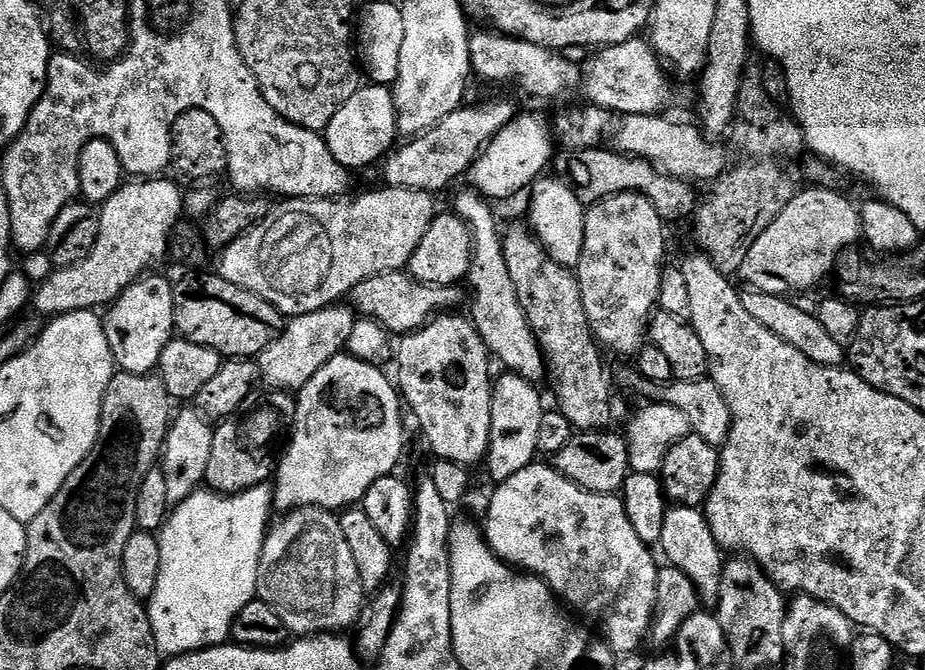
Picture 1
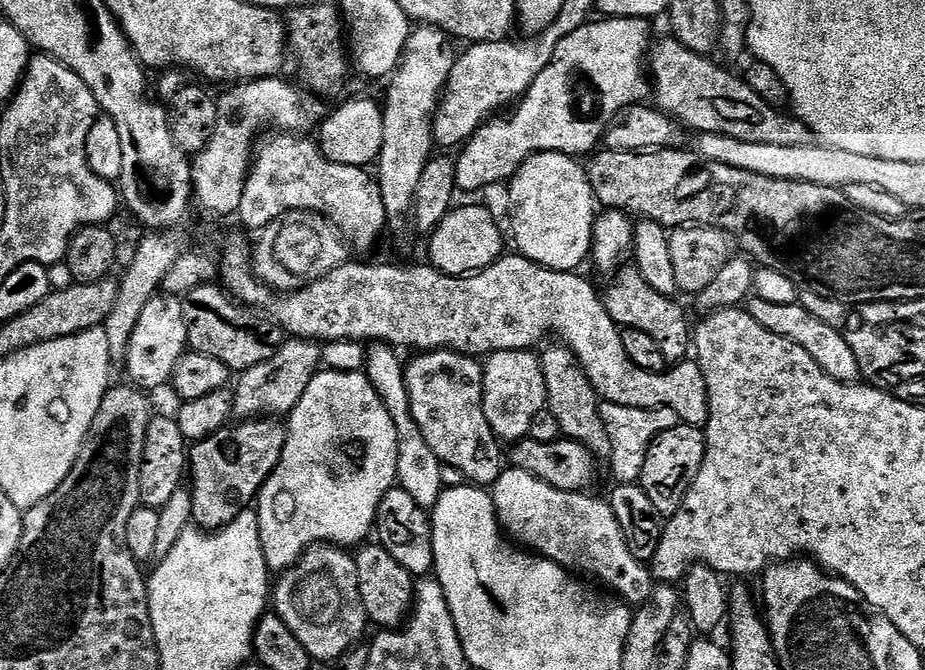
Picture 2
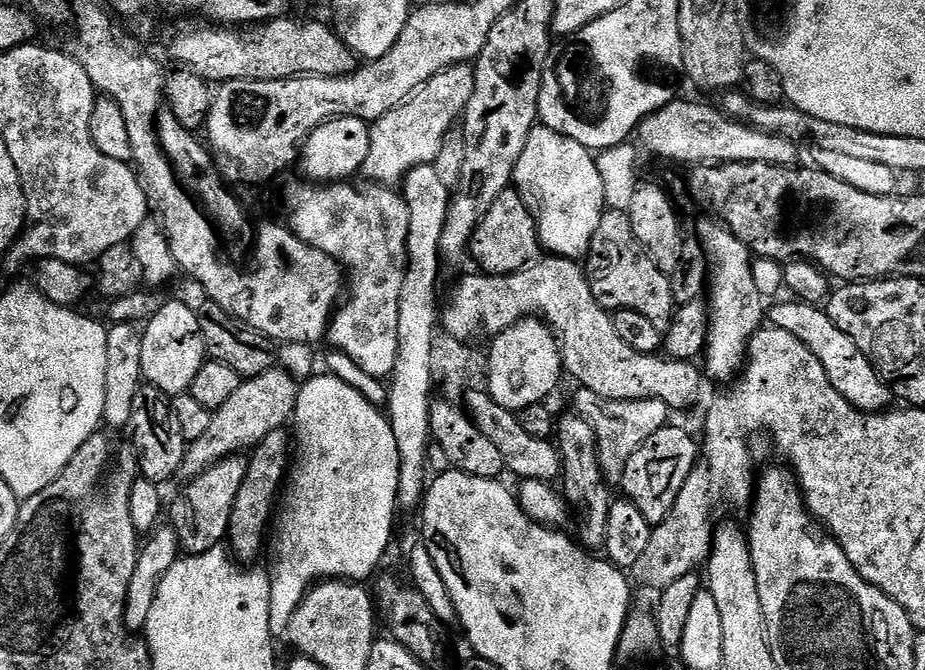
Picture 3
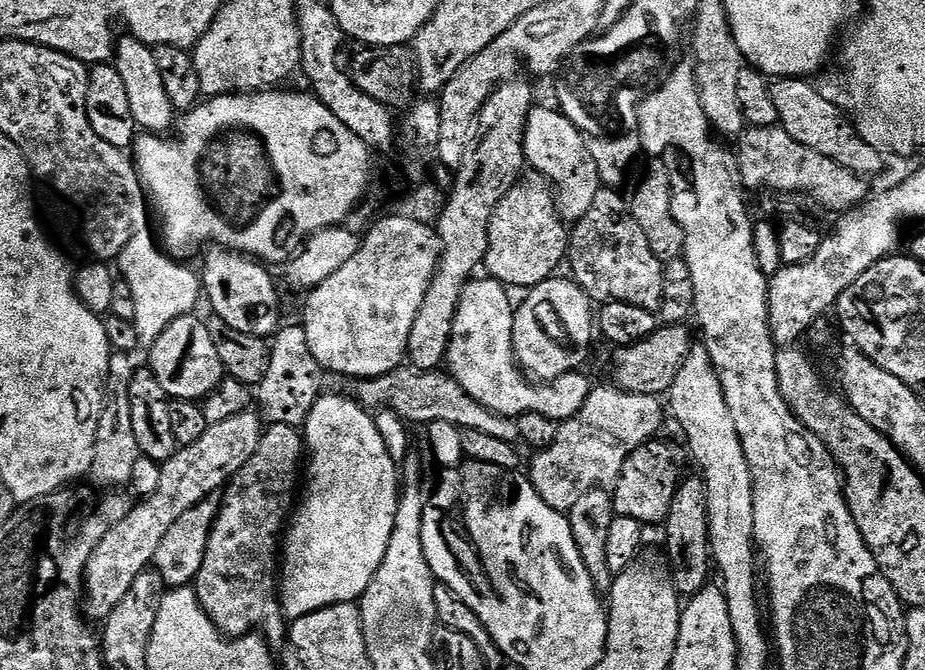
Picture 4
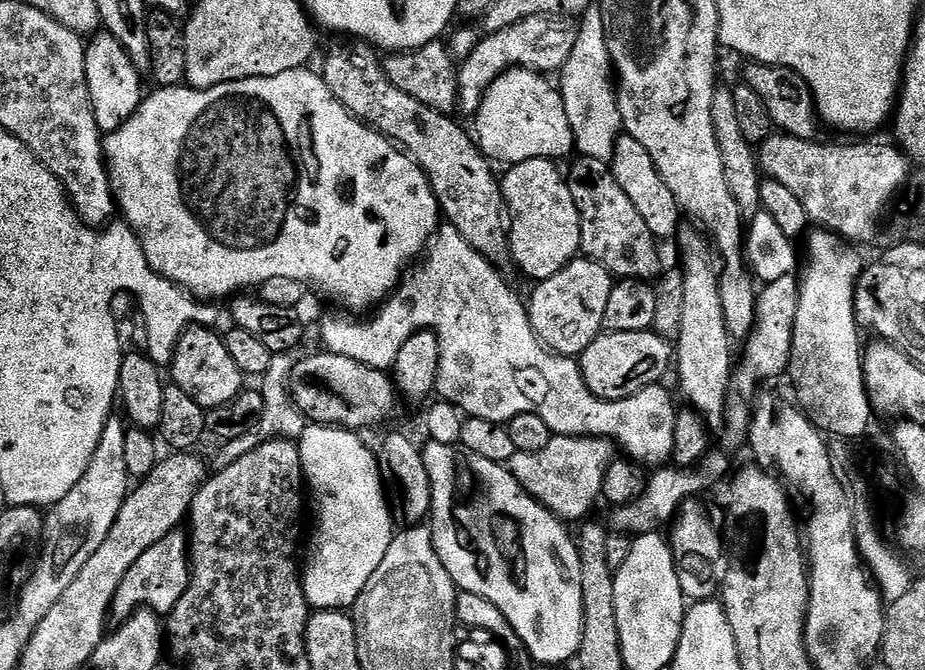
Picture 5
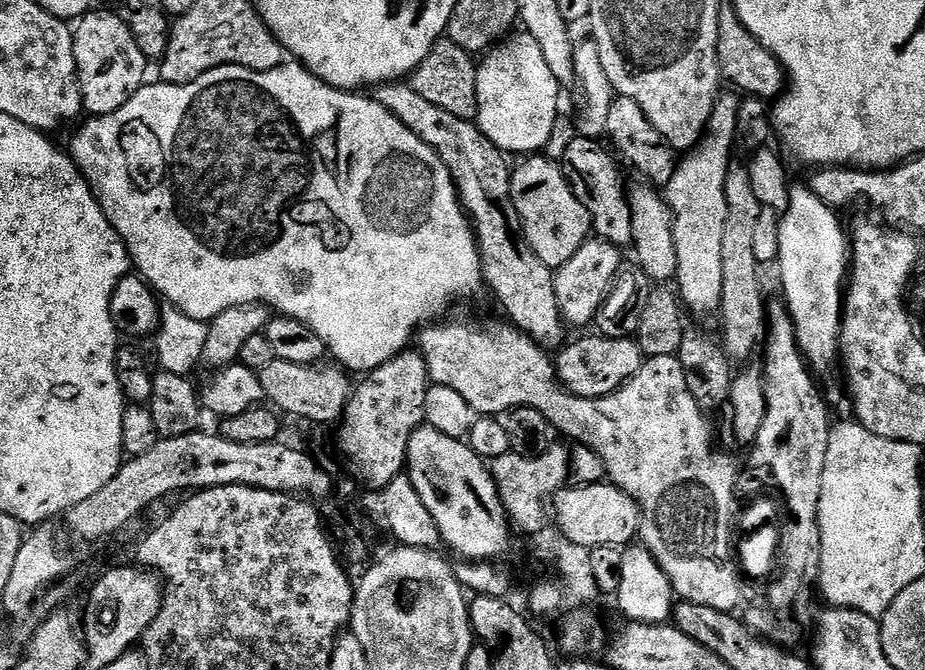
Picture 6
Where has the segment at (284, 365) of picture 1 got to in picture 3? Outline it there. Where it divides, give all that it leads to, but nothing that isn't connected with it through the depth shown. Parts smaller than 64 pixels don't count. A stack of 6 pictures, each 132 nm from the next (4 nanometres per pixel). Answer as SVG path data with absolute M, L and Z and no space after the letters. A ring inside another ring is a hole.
M277 366L271 372L262 374L261 376L253 376L245 379L238 386L238 391L212 414L212 421L206 434L202 434L202 438L191 441L187 445L184 461L180 467L179 475L184 478L198 476L203 472L210 470L212 466L228 459L229 456L239 456L247 453L249 450L255 449L266 438L266 434L274 434L274 430L284 428L285 425L293 419L296 410L296 394L298 391L297 377Z

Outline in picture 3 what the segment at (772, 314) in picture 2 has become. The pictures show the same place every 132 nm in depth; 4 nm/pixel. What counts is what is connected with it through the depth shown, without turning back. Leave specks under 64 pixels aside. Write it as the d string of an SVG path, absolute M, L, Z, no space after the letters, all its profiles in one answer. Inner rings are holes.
M788 298L785 304L776 304L773 308L771 305L768 308L766 320L771 327L786 330L786 334L794 334L794 338L798 338L798 342L802 342L802 346L806 346L810 350L810 354L814 354L814 358L818 358L818 362L822 362L834 390L838 390L838 394L842 394L842 398L846 398L846 402L850 402L858 411L882 412L893 407L894 397L891 386L880 377L878 370L870 362L870 358L866 358L866 354L862 354L862 350L858 350L854 338L850 338L850 334L842 334L842 330L838 330L838 326L831 320L823 307Z

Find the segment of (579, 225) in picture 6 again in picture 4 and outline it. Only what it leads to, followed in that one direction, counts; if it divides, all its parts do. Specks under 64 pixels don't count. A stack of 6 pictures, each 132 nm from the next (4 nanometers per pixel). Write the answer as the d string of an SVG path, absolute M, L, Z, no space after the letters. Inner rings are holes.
M533 170L525 171L514 182L514 186L498 202L494 214L490 218L490 230L488 231L488 249L484 255L483 267L488 268L487 275L507 286L509 289L537 288L543 280L553 279L557 275L556 267L565 263L568 254L568 241L570 239L569 229L566 221L560 215L556 207L556 192L553 184L542 173Z

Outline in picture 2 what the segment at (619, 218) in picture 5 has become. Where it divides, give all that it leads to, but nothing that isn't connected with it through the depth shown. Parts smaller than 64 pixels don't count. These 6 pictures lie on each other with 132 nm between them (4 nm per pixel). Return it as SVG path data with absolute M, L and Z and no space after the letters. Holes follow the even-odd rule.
M625 266L611 277L612 285L608 289L603 289L602 299L604 308L610 314L610 318L621 329L633 328L642 330L658 342L658 350L662 350L665 361L669 365L678 364L687 361L690 356L690 349L694 344L694 332L688 328L688 316L684 313L684 308L670 296L658 294L646 278L635 266Z

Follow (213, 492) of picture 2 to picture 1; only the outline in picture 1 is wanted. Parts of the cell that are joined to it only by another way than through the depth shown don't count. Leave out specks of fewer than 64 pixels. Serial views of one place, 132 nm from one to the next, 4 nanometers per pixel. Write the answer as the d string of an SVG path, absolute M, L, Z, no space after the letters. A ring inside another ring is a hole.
M288 390L253 391L246 402L234 413L215 425L212 437L214 446L210 449L210 466L206 466L206 484L211 491L233 496L235 492L245 492L259 484L268 484L273 479L278 457L285 447L296 422L297 397Z

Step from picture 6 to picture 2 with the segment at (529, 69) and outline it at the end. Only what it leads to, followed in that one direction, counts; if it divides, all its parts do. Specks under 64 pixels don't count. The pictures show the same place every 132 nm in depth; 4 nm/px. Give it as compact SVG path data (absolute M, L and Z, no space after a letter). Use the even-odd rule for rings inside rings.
M536 152L512 177L510 200L512 202L512 232L516 235L515 251L528 260L553 268L559 272L575 272L580 263L589 259L592 251L592 227L598 215L598 205L588 182L585 167L572 156L560 152Z

